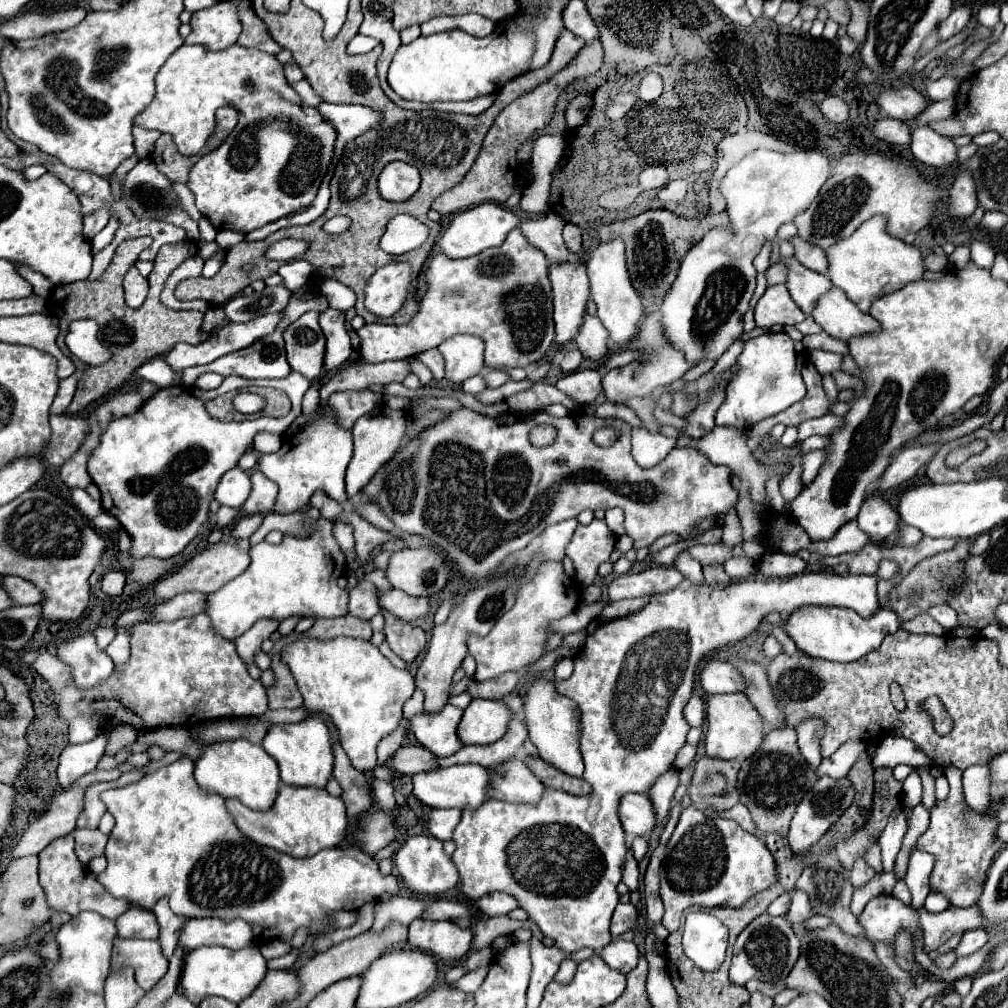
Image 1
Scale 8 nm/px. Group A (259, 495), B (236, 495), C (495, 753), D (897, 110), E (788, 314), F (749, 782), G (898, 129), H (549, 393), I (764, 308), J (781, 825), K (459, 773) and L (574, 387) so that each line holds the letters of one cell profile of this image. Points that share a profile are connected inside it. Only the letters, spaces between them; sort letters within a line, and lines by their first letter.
A
B
C
D
E I
F J
G
H
K
L

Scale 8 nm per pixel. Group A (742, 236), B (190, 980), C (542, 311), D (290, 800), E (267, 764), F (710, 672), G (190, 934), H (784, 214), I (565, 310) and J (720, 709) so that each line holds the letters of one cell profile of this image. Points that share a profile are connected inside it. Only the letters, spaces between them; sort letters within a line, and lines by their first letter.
A H
B
C
D
E
F
G
I
J

